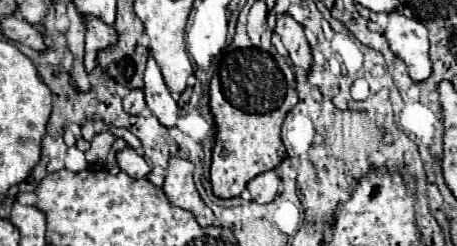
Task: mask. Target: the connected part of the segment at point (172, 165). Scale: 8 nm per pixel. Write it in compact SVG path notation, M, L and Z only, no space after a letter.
M171 158L163 182L163 192L171 200L171 204L189 210L199 226L215 224L215 216L211 208L199 198L199 192L193 182L193 164L183 158Z

